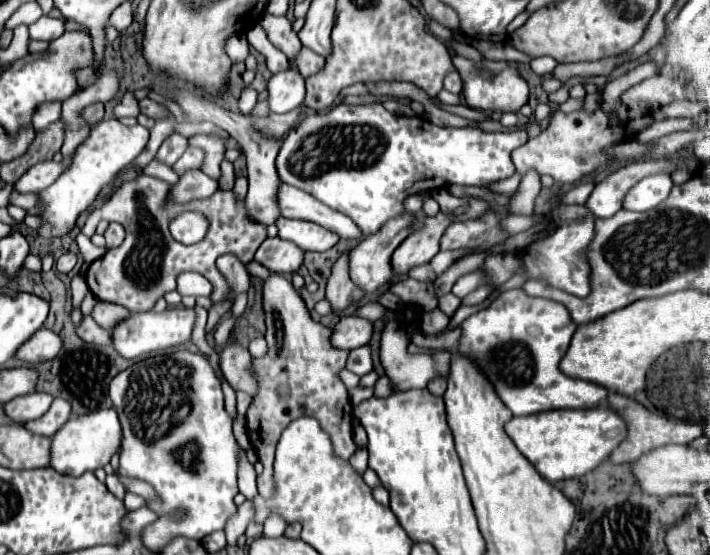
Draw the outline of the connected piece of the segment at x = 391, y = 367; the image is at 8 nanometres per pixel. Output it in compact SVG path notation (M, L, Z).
M397 320L387 322L383 338L381 338L381 364L385 368L385 374L395 384L395 390L411 390L411 388L427 388L427 384L435 378L447 378L449 376L449 362L451 352L449 350L433 350L431 354L409 354L405 350L407 332L405 326Z

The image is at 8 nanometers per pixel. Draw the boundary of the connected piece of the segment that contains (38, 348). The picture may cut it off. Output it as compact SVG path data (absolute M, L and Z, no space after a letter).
M41 328L37 334L33 334L33 338L29 338L29 342L25 342L25 346L21 346L21 350L17 350L17 358L31 364L39 364L53 360L59 350L61 338L49 328Z

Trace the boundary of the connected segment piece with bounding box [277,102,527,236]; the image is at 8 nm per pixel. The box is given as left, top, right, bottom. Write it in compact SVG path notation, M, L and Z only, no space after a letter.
M369 102L369 104L359 104L359 106L351 106L351 104L339 104L335 106L333 110L329 110L327 114L313 114L313 116L307 116L297 128L293 128L287 138L283 140L283 146L279 150L279 156L277 156L277 172L281 174L281 182L289 184L289 186L295 186L299 190L305 190L307 194L315 196L319 202L323 202L325 206L353 218L353 222L357 222L357 226L361 226L361 230L365 230L365 236L371 236L375 234L385 222L389 222L391 218L397 218L401 214L405 214L405 198L413 196L413 194L421 194L425 190L437 190L437 188L443 188L443 186L451 186L451 184L463 184L463 186L485 186L489 182L497 182L497 180L503 180L503 178L509 178L513 176L515 172L515 166L511 162L511 152L519 146L523 146L527 142L527 132L525 130L517 130L517 132L483 132L479 128L439 128L435 124L431 124L429 120L425 118L407 118L407 116L395 116L391 112L387 112L383 108L381 102Z

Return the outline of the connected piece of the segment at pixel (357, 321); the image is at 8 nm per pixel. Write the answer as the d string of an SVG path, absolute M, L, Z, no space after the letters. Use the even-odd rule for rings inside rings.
M345 316L333 328L333 344L337 348L353 350L369 344L373 336L373 322L359 316Z

